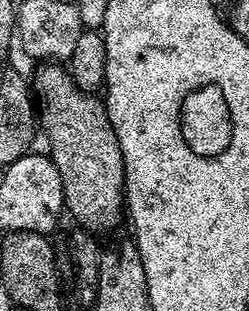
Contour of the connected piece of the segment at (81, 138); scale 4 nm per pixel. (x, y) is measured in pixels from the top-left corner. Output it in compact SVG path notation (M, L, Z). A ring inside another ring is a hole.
M44 63L36 74L31 74L30 85L38 102L38 125L48 136L47 152L52 158L54 167L58 167L58 175L62 175L62 191L64 192L64 208L67 216L76 220L79 228L88 230L93 235L108 233L126 217L126 198L124 195L124 156L118 143L118 135L114 135L114 127L108 118L108 108L99 96L85 89L80 89L68 74L67 68L60 63Z

